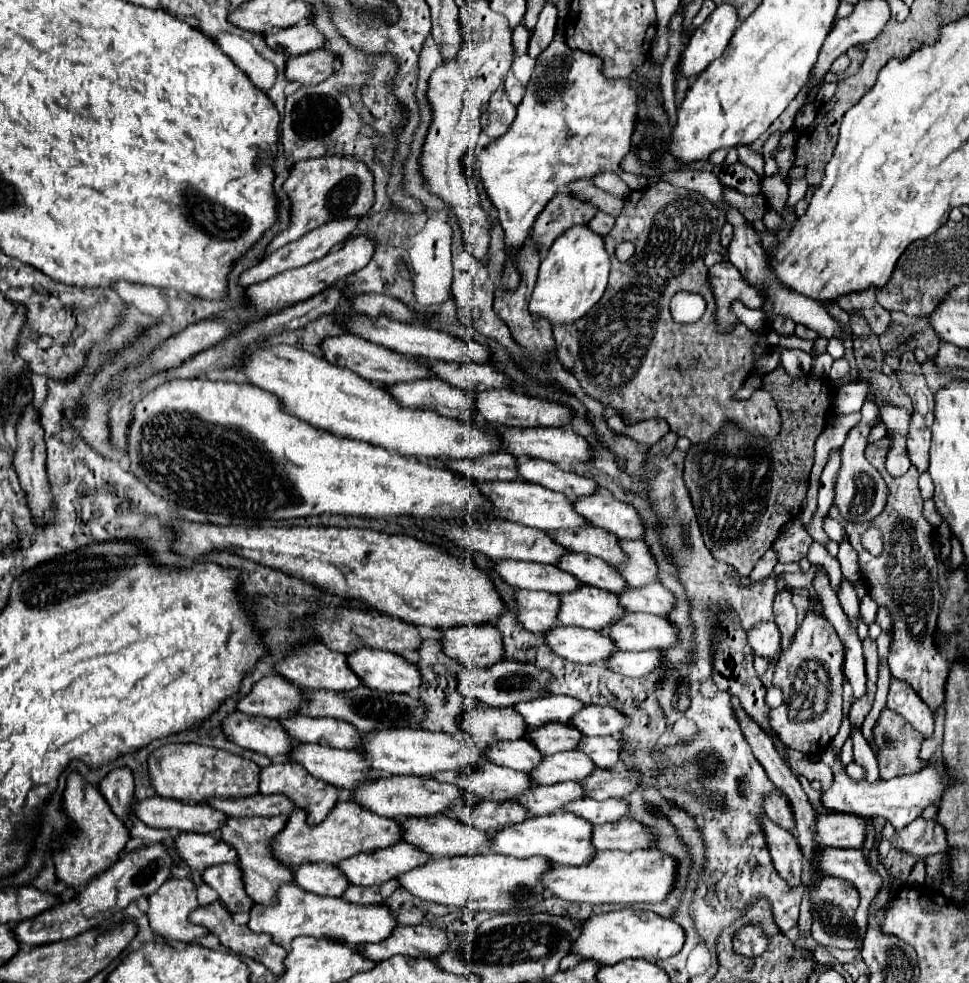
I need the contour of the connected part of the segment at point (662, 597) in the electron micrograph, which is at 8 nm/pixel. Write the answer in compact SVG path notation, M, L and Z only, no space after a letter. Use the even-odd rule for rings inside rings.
M651 583L643 587L625 587L617 593L617 599L625 611L643 611L653 615L665 615L675 601L673 595L661 583Z

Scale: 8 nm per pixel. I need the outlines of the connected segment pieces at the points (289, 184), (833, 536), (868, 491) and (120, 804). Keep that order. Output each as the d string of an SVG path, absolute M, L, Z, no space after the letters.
M315 157L299 161L291 167L283 189L289 197L289 225L279 231L265 253L273 253L279 247L301 239L305 233L339 217L363 217L373 205L373 175L363 163L351 157Z
M825 517L823 527L825 527L825 533L829 535L831 541L835 541L835 543L843 543L843 541L847 541L847 533L845 533L845 529L843 529L837 521L833 521L831 517Z
M867 401L861 409L861 415L863 415L861 423L849 431L845 445L841 447L841 469L835 479L835 497L833 497L833 505L837 505L841 517L851 523L865 523L875 519L875 515L883 511L883 503L887 501L887 485L883 483L879 471L875 471L875 467L871 467L863 455L867 447L867 435L873 427L873 421L879 417L879 409L875 403Z
M129 767L109 771L99 783L103 797L119 819L129 815L129 803L133 803L133 773Z

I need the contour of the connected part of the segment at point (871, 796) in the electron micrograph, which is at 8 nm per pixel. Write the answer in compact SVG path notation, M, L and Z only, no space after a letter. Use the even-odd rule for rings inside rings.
M844 662L842 664L843 672L843 721L841 729L837 733L837 737L831 741L831 745L821 753L821 763L829 765L833 769L833 783L829 789L825 789L821 793L821 805L829 811L837 811L837 813L853 813L853 815L863 815L863 817L881 817L885 821L889 821L895 829L905 827L907 823L911 823L911 819L915 821L919 817L919 813L929 807L931 803L939 803L945 787L947 787L947 771L943 761L937 761L935 765L929 765L925 769L921 769L915 775L903 775L903 777L895 777L889 781L875 781L875 783L867 783L867 779L855 781L845 773L843 763L837 759L837 751L841 751L847 735L850 735L851 727L849 721L849 709L853 703L854 696L852 687L844 673Z

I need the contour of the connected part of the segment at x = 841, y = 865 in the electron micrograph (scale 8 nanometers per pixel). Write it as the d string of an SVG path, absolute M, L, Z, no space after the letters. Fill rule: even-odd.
M835 847L817 849L813 869L817 873L841 877L857 887L860 905L856 910L853 925L857 927L858 948L861 949L868 925L869 906L881 887L879 873L875 873L867 865L867 861L863 859L859 849L835 849Z

